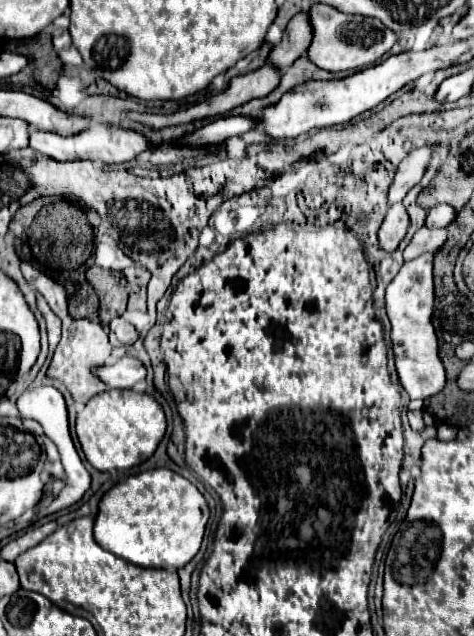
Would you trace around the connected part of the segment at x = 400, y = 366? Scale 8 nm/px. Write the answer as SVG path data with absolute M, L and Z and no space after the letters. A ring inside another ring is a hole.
M421 254L419 258L405 262L385 292L385 308L391 320L391 342L395 354L395 368L399 382L411 398L429 398L443 390L445 368L437 350L437 336L431 324L433 314L433 254Z

